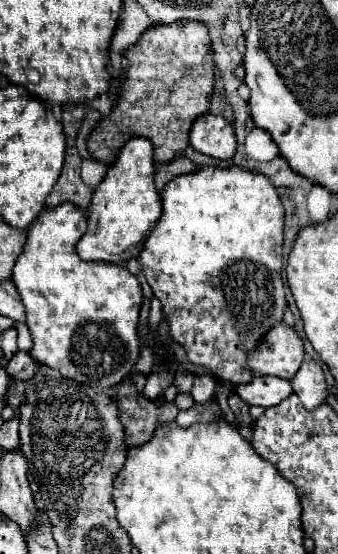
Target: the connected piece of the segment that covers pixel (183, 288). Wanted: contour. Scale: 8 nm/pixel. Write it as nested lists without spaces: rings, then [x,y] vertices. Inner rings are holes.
[[[203,167],[191,175],[175,177],[165,187],[161,197],[163,197],[163,215],[161,215],[159,223],[155,225],[155,229],[149,233],[149,237],[143,245],[143,251],[139,255],[139,261],[145,263],[145,267],[147,267],[145,279],[153,291],[153,295],[161,301],[163,317],[169,323],[169,337],[185,349],[187,359],[193,365],[207,367],[209,373],[213,377],[217,377],[219,381],[227,381],[235,387],[245,385],[253,379],[253,371],[247,365],[247,355],[251,353],[251,349],[257,349],[257,345],[263,341],[265,333],[269,333],[269,329],[273,329],[273,325],[283,321],[283,313],[287,307],[285,285],[281,279],[281,269],[283,269],[283,205],[279,201],[279,195],[277,195],[273,183],[265,175],[257,175],[257,173],[251,173],[241,167],[229,167],[229,169]]]

